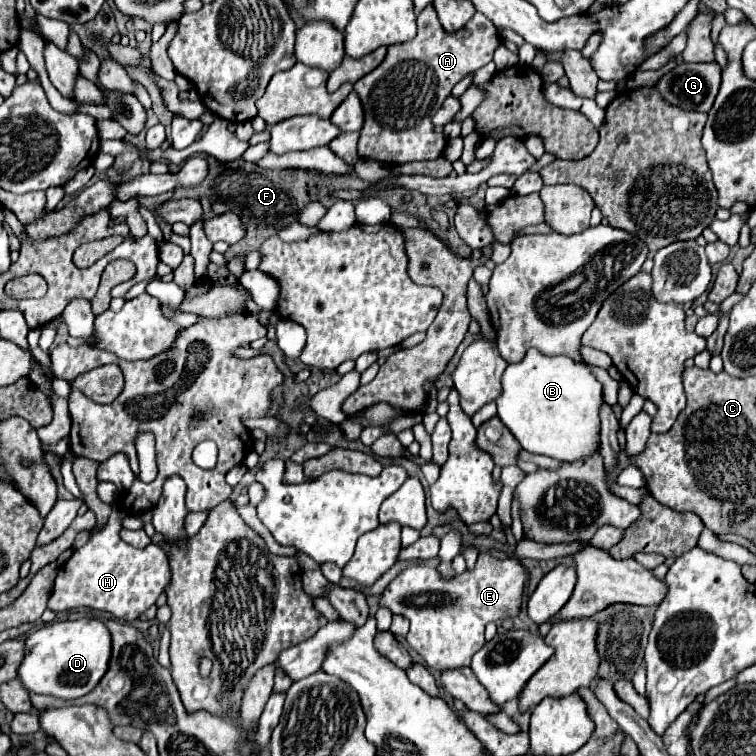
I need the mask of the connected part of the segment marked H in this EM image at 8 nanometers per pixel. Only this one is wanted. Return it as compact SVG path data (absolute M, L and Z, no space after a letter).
M114 502L112 505L112 514L109 517L107 526L99 534L93 534L89 538L89 542L83 548L75 550L73 556L59 568L59 574L55 578L55 586L53 586L51 598L47 602L47 608L49 610L53 610L53 612L67 612L67 610L73 610L73 608L93 608L93 610L109 612L109 614L113 614L119 620L133 622L149 606L155 604L155 600L157 600L159 594L163 594L163 588L171 580L171 568L169 568L169 562L167 562L163 550L157 548L155 544L149 544L143 550L125 544L119 538L119 530L122 529L121 523L127 513L123 509L118 508L117 504L117 502Z

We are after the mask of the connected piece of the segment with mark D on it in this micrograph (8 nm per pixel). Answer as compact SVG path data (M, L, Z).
M79 618L51 622L27 636L27 654L19 666L21 684L35 694L51 694L63 700L75 700L89 694L105 676L111 658L111 632L99 620Z

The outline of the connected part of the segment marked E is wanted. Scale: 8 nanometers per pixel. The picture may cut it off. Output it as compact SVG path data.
M479 554L475 570L467 570L445 582L433 568L409 566L397 574L379 598L379 606L409 620L409 646L427 662L429 668L445 672L471 664L475 652L485 646L483 630L489 622L513 618L519 614L523 586L529 572L517 560L497 560Z

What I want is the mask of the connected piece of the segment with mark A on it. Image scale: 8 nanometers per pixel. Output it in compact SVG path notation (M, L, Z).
M425 8L417 16L417 36L409 42L389 46L385 60L355 82L355 92L365 108L359 156L385 166L439 158L447 142L443 134L435 134L431 116L441 108L441 102L459 80L493 60L493 52L499 44L497 28L481 12L475 12L459 32L447 34L437 20L435 8Z

